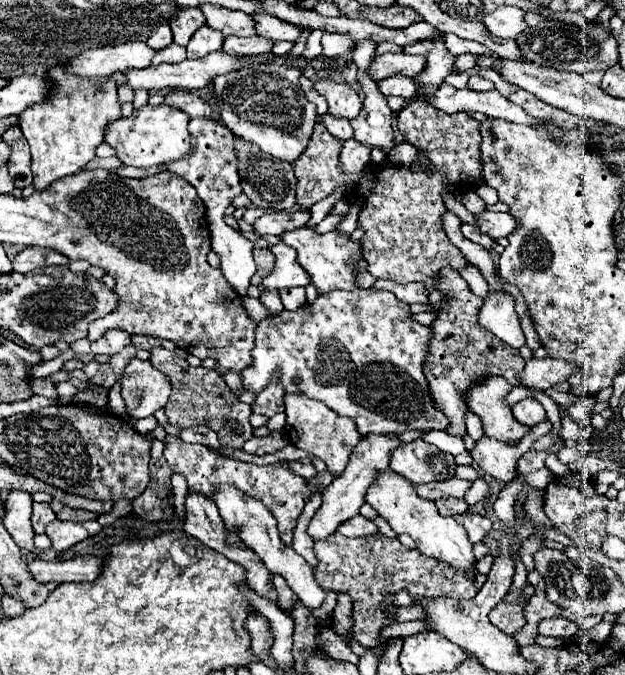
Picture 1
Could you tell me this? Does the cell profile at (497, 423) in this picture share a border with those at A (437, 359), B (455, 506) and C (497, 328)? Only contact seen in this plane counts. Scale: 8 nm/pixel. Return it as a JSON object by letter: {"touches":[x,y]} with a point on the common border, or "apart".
{"A":{"touches":[467,393]},"B":"apart","C":"apart"}

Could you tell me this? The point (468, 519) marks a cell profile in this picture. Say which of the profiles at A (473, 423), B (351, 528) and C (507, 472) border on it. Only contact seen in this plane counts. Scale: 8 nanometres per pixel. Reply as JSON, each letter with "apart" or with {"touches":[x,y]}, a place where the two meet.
{"A":"apart","B":"apart","C":"apart"}

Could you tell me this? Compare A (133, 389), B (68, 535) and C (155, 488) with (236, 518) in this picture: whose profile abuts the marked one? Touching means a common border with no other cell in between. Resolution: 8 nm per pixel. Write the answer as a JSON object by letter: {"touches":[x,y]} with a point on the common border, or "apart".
{"A":"apart","B":"apart","C":"apart"}

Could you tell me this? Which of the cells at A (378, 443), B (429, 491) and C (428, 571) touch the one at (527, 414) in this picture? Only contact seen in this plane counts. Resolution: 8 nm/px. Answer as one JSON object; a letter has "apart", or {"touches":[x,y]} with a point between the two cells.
{"A":"apart","B":"apart","C":"apart"}

